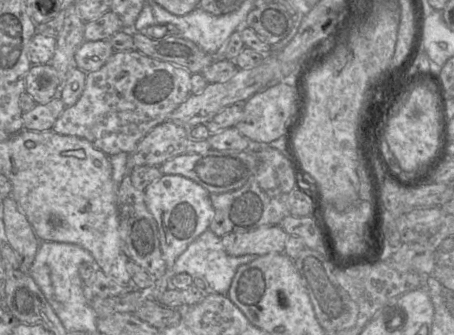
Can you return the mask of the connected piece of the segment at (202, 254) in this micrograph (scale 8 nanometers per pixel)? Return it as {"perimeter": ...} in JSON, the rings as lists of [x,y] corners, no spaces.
{"perimeter":[[[208,228],[176,259],[173,273],[204,279],[211,292],[227,296],[237,269],[257,257],[252,254],[228,255],[221,238]]]}

